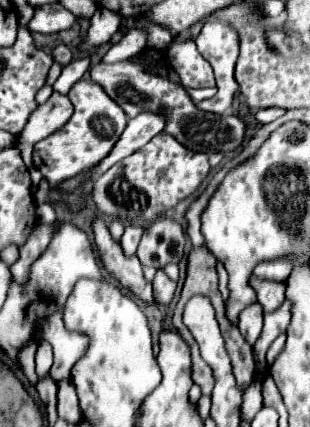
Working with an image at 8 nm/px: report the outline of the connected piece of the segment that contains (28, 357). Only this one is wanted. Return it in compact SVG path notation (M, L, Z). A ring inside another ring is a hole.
M30 341L28 345L24 345L24 349L18 353L18 361L26 373L26 377L30 379L30 383L36 385L38 377L34 373L34 353L36 353L36 347L38 347L38 341Z

